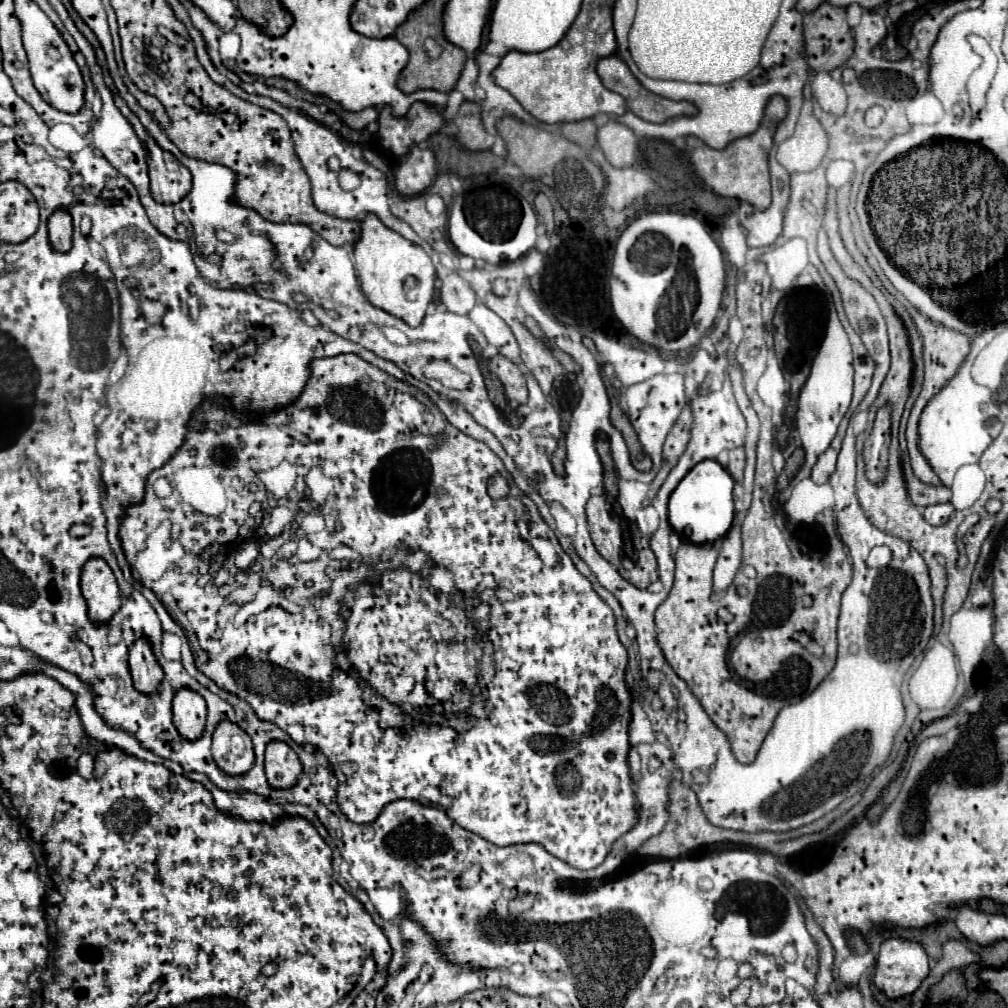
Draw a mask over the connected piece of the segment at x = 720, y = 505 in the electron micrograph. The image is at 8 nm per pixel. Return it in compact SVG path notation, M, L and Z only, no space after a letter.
M716 461L698 463L674 489L668 505L668 521L672 529L694 545L714 543L722 539L734 521L734 499L732 499L734 479L732 475Z

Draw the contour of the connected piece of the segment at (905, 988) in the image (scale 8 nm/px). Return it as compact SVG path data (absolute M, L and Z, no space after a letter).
M888 937L876 957L874 985L890 999L898 999L914 993L928 971L928 957L920 943Z

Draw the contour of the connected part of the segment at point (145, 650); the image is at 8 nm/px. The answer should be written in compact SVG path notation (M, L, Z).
M144 637L138 639L130 649L130 675L132 675L132 685L146 695L154 693L164 679L164 671L160 669L152 653L152 647Z

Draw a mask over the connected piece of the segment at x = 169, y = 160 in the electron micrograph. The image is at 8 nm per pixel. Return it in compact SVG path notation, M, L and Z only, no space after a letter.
M152 137L146 141L146 159L150 173L150 191L158 203L178 203L192 187L190 171Z

